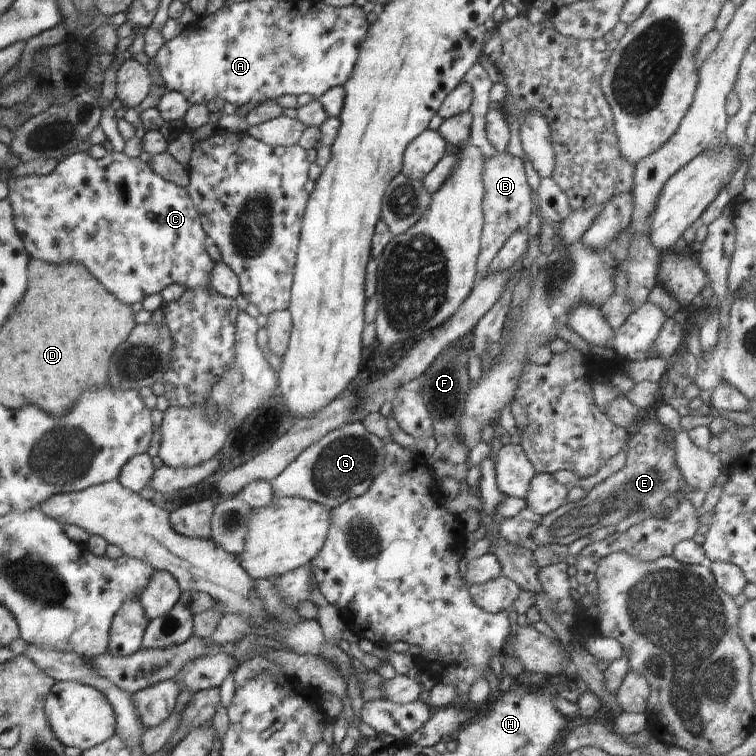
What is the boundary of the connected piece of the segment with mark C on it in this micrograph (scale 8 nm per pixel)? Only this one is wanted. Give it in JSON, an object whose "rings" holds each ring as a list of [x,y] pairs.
{"rings":[[[76,151],[64,156],[46,176],[17,179],[11,176],[6,183],[16,230],[32,259],[54,265],[68,258],[79,262],[110,294],[127,305],[160,294],[162,289],[174,283],[192,290],[210,287],[209,274],[215,262],[206,252],[208,236],[188,191],[158,176],[141,159],[128,158],[123,152],[106,153],[101,159],[95,159],[90,154]]]}

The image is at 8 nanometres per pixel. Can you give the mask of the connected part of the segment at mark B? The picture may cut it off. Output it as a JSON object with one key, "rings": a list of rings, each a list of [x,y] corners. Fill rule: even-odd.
{"rings":[[[508,151],[496,153],[496,156],[484,157],[482,173],[485,195],[483,199],[483,229],[481,232],[481,249],[476,263],[476,280],[487,274],[488,265],[494,255],[504,246],[505,240],[516,231],[525,230],[535,207],[530,193],[532,189],[526,181],[522,158],[512,156]]]}

